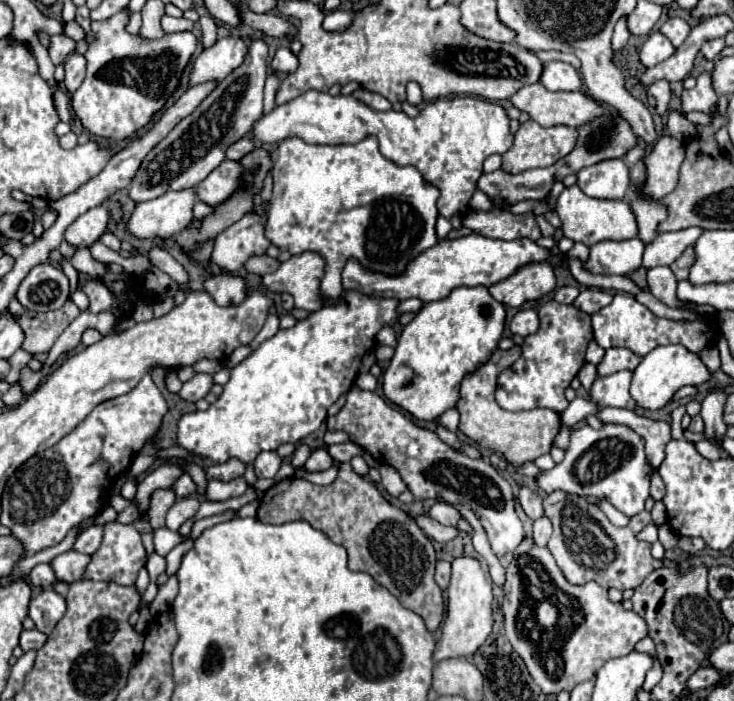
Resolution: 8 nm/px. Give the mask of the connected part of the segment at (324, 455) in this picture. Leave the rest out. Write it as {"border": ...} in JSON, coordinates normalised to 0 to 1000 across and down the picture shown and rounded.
{"border":[[[432,641],[432,643],[424,646],[424,652],[418,655],[418,660],[416,660],[413,666],[416,666],[416,672],[426,675],[426,672],[443,672],[443,669],[448,669],[451,663],[454,663],[451,649],[448,649],[443,641]]]}

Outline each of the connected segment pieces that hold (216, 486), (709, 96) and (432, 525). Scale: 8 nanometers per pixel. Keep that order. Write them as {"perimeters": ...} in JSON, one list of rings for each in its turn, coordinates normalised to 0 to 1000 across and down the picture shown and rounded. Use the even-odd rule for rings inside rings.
{"perimeters":[[[[331,680],[326,683],[317,683],[317,686],[285,686],[285,695],[282,695],[282,712],[285,715],[309,715],[309,712],[317,712],[317,709],[326,709],[337,700],[337,686]]],[[[952,107],[950,121],[939,130],[928,133],[931,158],[958,158],[966,161],[971,150],[977,150],[977,133],[969,124],[969,107]]],[[[571,735],[568,738],[568,749],[590,769],[590,772],[598,772],[598,775],[606,775],[606,772],[614,772],[625,763],[625,755],[623,752],[606,752],[595,743],[590,743],[587,738],[582,735]]]]}

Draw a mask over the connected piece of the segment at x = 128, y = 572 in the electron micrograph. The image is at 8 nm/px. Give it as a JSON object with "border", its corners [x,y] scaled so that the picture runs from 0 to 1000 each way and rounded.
{"border":[[[162,743],[143,749],[143,763],[138,780],[127,789],[127,800],[116,815],[116,826],[127,829],[154,829],[162,835],[181,835],[187,826],[187,815],[198,806],[198,783],[192,777],[192,766],[181,749],[168,749]]]}

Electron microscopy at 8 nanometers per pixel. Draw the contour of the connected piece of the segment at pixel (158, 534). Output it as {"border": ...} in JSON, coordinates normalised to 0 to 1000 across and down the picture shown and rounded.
{"border":[[[222,752],[222,755],[214,755],[214,757],[208,760],[208,769],[211,769],[211,789],[219,792],[219,795],[228,795],[228,789],[230,789],[236,780],[241,780],[244,775],[249,775],[255,766],[249,766],[249,763],[241,760],[241,757],[230,757],[228,752]]]}

